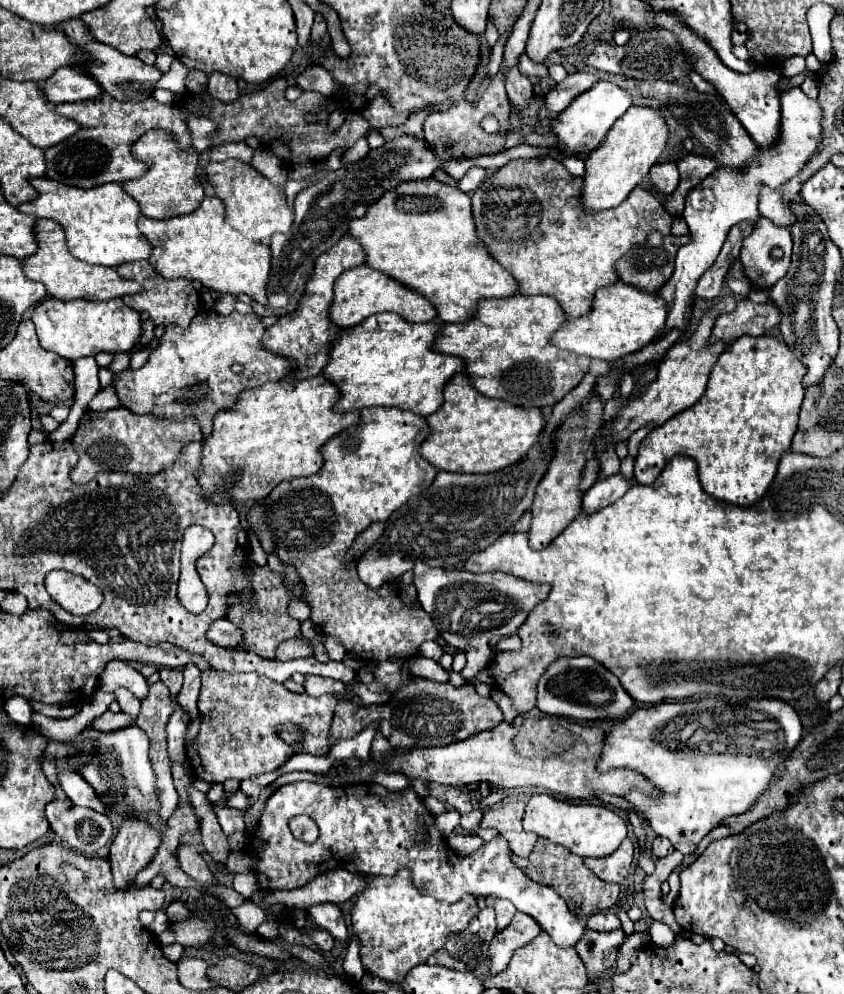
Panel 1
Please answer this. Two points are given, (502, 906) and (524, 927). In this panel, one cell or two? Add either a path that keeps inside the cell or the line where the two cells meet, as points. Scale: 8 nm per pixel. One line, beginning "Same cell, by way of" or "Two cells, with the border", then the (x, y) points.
Two cells, with the border (497, 933), (502, 932), (504, 928), (510, 925), (514, 914), (518, 911)

